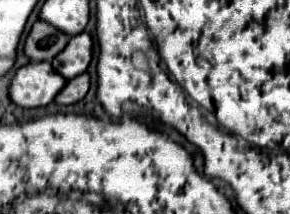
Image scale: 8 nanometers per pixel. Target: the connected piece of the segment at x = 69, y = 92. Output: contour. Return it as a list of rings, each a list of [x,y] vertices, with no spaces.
[[[80,74],[72,80],[68,80],[68,84],[64,86],[64,90],[56,96],[58,104],[74,104],[80,102],[90,90],[90,74]]]

